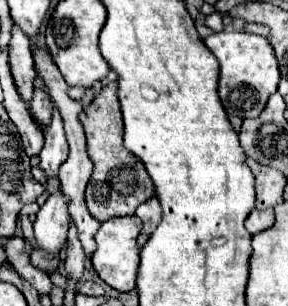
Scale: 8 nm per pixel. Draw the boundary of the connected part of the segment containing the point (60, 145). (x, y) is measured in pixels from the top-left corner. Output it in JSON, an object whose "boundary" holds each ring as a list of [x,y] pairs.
{"boundary":[[[54,110],[52,124],[46,126],[44,136],[46,136],[46,144],[40,152],[38,168],[44,172],[46,178],[56,178],[58,168],[68,158],[68,142],[66,142],[66,136],[64,136],[64,126],[62,126],[62,118],[58,116],[58,110]]]}

